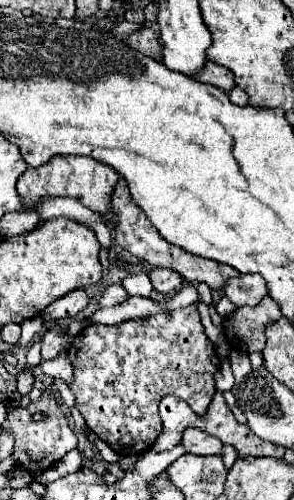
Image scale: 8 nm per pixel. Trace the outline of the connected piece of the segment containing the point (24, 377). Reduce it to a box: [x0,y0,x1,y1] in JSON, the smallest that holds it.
[16,371,34,395]

